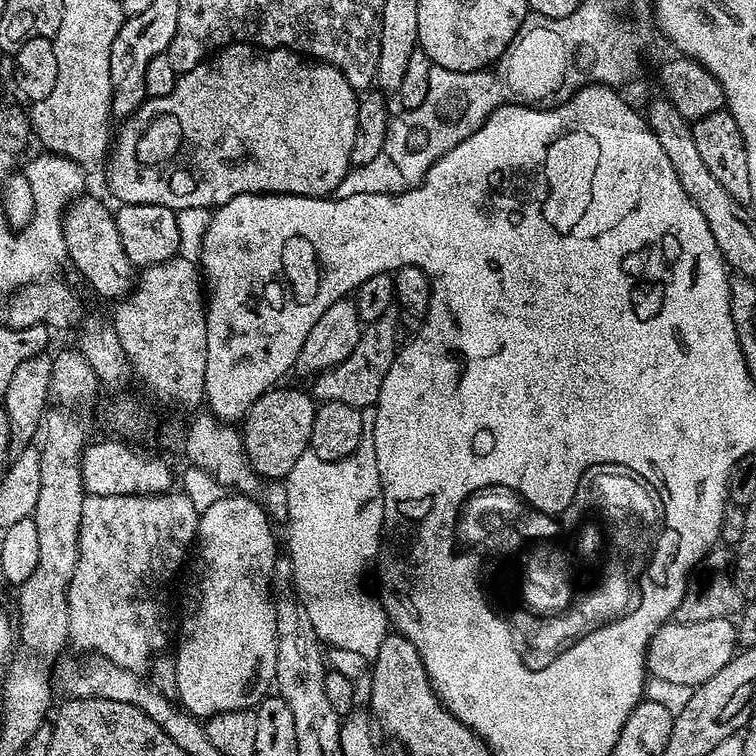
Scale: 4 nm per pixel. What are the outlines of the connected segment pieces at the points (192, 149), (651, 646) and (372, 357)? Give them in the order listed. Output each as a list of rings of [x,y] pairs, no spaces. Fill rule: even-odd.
[[[237,46],[229,47],[217,60],[209,64],[197,63],[189,67],[188,73],[181,75],[176,82],[176,88],[171,94],[172,109],[165,116],[160,116],[149,128],[144,128],[140,136],[136,132],[124,132],[120,136],[120,148],[112,152],[108,160],[108,188],[117,196],[117,201],[125,204],[163,204],[165,208],[204,208],[210,210],[234,199],[235,196],[249,194],[287,194],[290,196],[313,196],[324,198],[335,193],[336,187],[350,171],[352,164],[352,147],[356,137],[356,105],[358,93],[346,82],[343,72],[323,62],[305,62],[297,53],[286,48],[274,48],[265,51],[264,56],[252,57]],[[124,160],[132,160],[133,172],[124,172]]]
[[[713,618],[711,620],[698,620],[695,622],[676,622],[671,626],[665,626],[652,635],[652,641],[648,643],[646,653],[646,668],[656,680],[665,680],[668,684],[681,684],[682,687],[691,689],[707,682],[711,676],[718,674],[722,666],[732,661],[738,651],[736,638],[736,624],[725,618]]]
[[[395,311],[387,312],[367,325],[361,331],[359,342],[351,352],[351,357],[337,364],[334,369],[321,373],[315,379],[317,381],[313,388],[310,388],[311,395],[321,403],[338,401],[357,410],[375,407],[382,382],[396,360],[398,330],[400,323]]]

